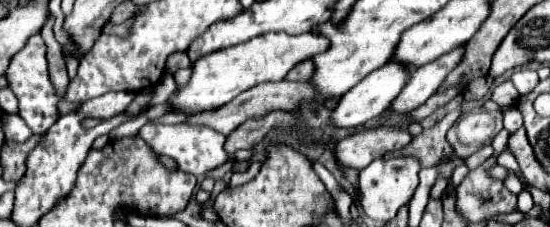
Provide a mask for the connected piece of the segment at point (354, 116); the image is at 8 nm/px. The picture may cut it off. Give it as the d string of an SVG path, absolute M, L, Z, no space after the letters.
M387 62L379 70L371 72L371 76L367 76L367 80L359 82L355 88L351 88L351 92L347 92L339 98L339 102L331 110L331 124L335 128L355 128L355 126L365 124L371 118L377 118L391 104L391 100L401 92L407 78L409 78L409 70L405 66L401 66L397 62Z

